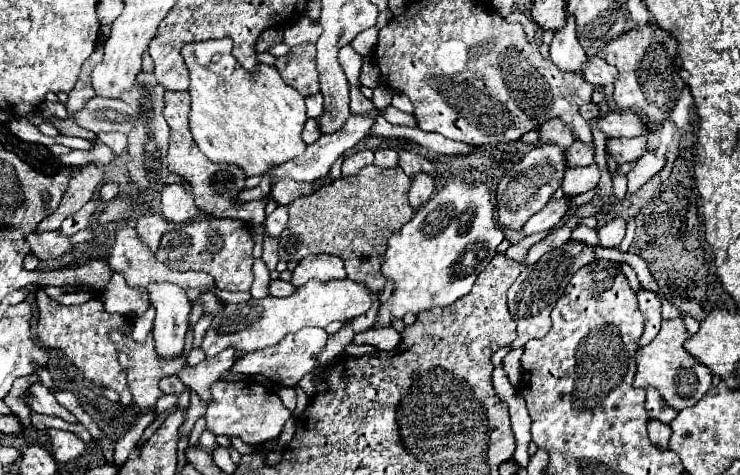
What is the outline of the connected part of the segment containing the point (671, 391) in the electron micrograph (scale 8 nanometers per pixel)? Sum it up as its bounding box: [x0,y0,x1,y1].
[634,318,712,412]

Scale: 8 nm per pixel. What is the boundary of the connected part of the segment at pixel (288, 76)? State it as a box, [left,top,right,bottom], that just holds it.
[276,44,318,96]

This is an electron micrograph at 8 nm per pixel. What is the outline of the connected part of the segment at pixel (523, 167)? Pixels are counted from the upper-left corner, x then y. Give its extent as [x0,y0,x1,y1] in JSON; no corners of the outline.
[496,144,566,230]

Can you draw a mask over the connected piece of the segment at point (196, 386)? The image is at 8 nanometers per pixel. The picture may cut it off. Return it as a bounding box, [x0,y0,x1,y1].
[178,348,234,404]

